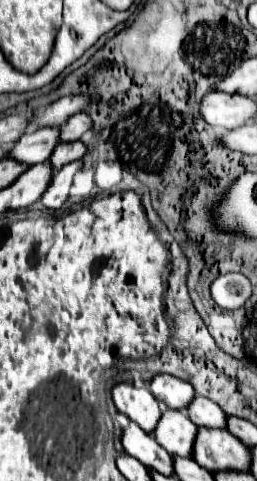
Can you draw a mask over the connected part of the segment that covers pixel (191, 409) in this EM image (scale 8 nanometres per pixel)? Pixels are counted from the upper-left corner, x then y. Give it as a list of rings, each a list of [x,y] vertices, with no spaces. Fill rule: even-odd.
[[[196,395],[186,407],[186,415],[198,427],[226,427],[226,413],[210,399]]]

